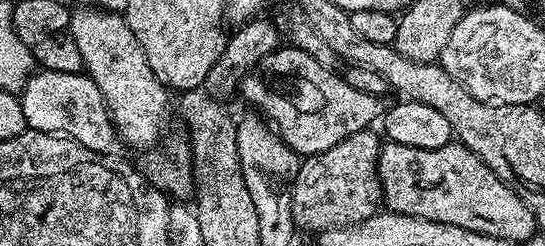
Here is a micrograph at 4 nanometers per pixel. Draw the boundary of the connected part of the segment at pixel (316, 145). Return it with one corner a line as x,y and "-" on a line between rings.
288,45
278,47
276,51
272,51
270,55
258,61
257,66
241,82
239,95
251,106
258,107
253,109
260,112
272,124
288,147
302,157
323,153
331,149
331,145
339,145
339,141
372,128
373,122
376,119
378,122
387,110
386,104
381,104
382,96
363,93
363,89
355,89
355,85
347,85
344,77
328,71
315,56

